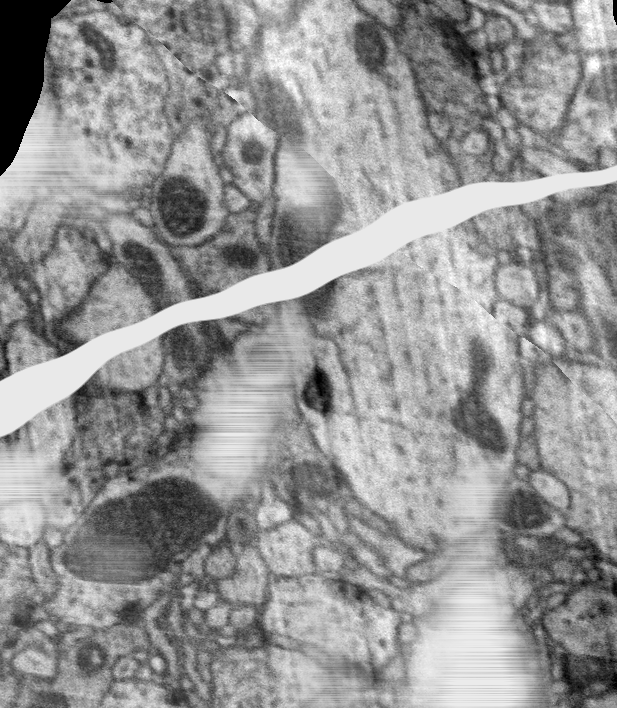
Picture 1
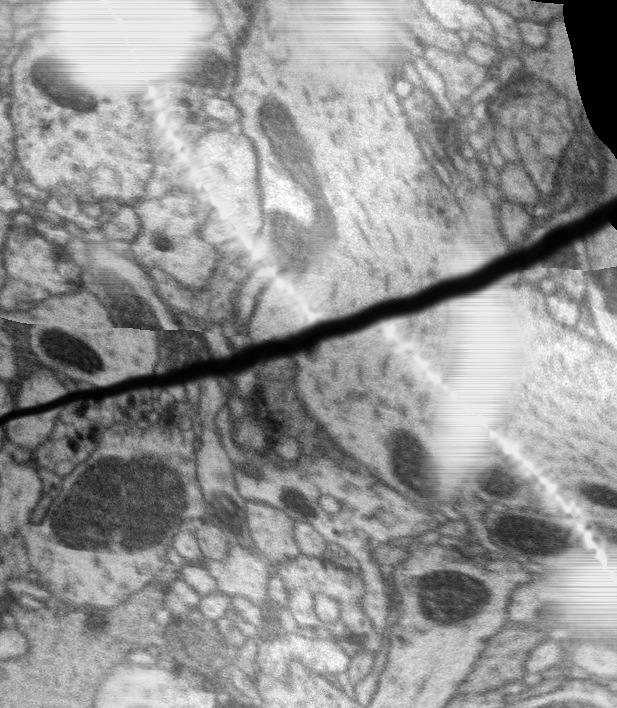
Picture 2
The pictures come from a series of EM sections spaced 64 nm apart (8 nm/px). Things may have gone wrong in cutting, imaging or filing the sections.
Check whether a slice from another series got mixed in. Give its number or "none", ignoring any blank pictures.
none

